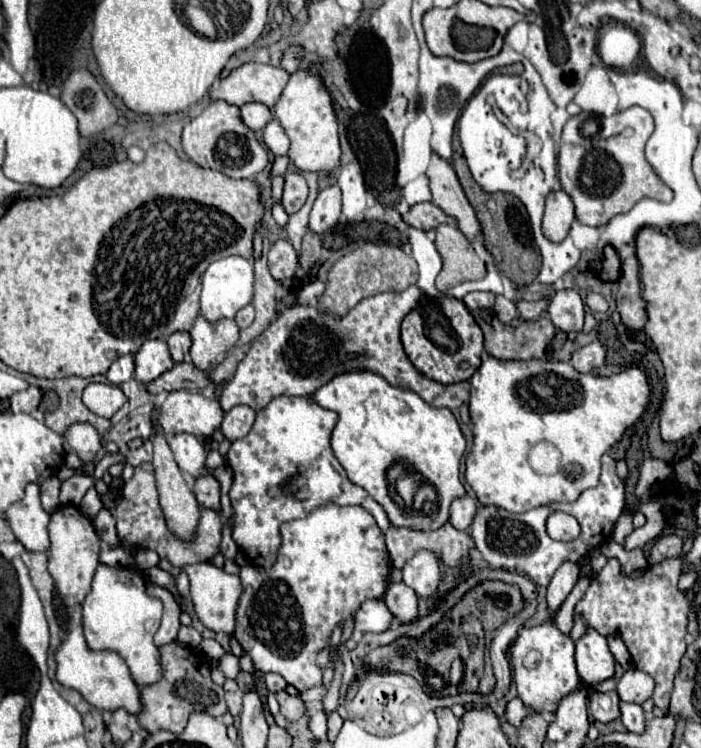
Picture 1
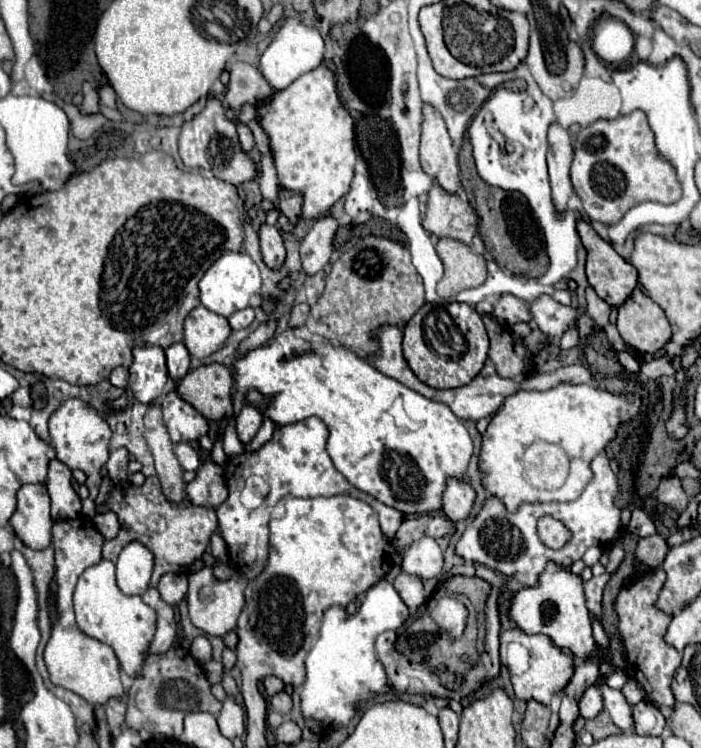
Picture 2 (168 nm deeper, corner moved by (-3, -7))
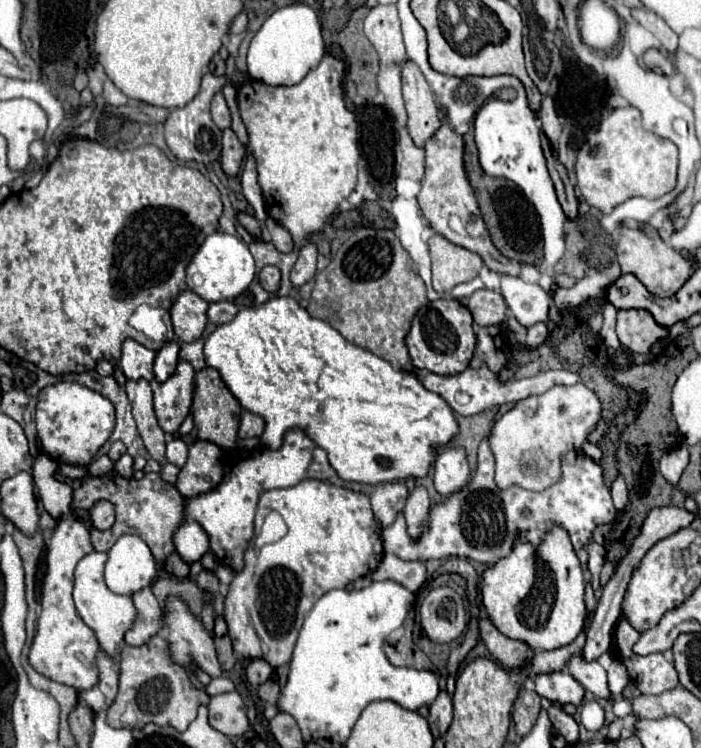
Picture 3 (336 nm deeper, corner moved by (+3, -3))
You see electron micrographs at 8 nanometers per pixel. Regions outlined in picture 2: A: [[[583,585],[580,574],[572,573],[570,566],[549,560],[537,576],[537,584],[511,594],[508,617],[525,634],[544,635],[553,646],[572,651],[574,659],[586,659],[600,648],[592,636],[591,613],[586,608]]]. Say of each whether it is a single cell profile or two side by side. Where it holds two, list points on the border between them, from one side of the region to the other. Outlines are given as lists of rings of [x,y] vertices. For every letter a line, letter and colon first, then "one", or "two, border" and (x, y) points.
A: one

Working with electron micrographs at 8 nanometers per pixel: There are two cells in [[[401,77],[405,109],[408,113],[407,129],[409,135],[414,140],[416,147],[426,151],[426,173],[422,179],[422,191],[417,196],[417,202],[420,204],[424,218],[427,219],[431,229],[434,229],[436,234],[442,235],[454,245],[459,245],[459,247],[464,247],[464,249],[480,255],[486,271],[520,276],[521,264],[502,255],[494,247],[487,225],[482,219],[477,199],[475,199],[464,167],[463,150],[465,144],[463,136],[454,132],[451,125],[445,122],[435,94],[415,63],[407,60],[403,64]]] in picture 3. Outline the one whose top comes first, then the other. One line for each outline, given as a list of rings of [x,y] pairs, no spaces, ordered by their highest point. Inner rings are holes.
[[[407,60],[403,64],[402,93],[407,111],[408,131],[419,148],[426,146],[427,140],[435,135],[442,125],[444,117],[424,75],[415,63]]]
[[[443,119],[441,127],[435,131],[435,135],[431,136],[430,140],[427,140],[426,146],[423,147],[423,151],[426,151],[426,173],[422,179],[422,191],[417,196],[420,209],[436,234],[442,235],[454,245],[459,245],[459,247],[464,247],[464,249],[480,255],[486,271],[520,276],[521,264],[502,255],[491,241],[473,188],[467,179],[463,160],[464,147],[463,136],[454,132],[451,125]]]

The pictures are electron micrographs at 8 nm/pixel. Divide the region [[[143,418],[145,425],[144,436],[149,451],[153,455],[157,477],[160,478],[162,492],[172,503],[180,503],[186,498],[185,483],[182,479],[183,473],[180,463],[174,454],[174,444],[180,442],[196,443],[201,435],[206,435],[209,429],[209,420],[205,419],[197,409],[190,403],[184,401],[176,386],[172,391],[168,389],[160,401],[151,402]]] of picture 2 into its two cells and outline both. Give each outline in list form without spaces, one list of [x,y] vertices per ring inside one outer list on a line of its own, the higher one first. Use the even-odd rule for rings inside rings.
[[[176,386],[168,389],[159,401],[163,413],[163,423],[168,429],[172,444],[180,442],[196,443],[201,435],[206,435],[209,420],[205,419],[190,403],[184,401]]]
[[[159,401],[151,402],[143,418],[144,436],[149,451],[153,455],[157,477],[160,478],[162,492],[172,503],[180,503],[186,498],[185,483],[180,463],[174,454],[174,444],[163,423],[163,413]]]

